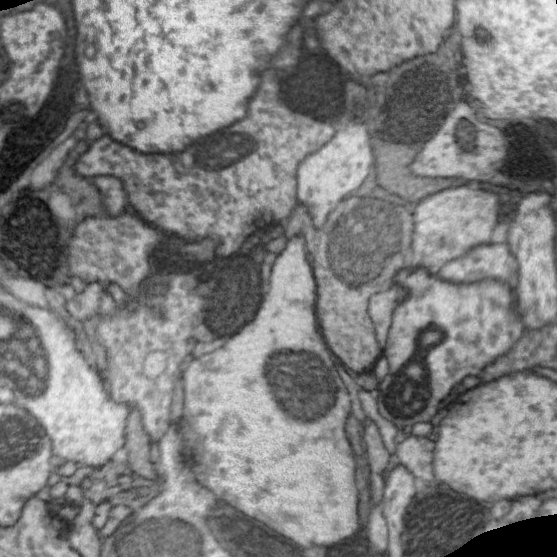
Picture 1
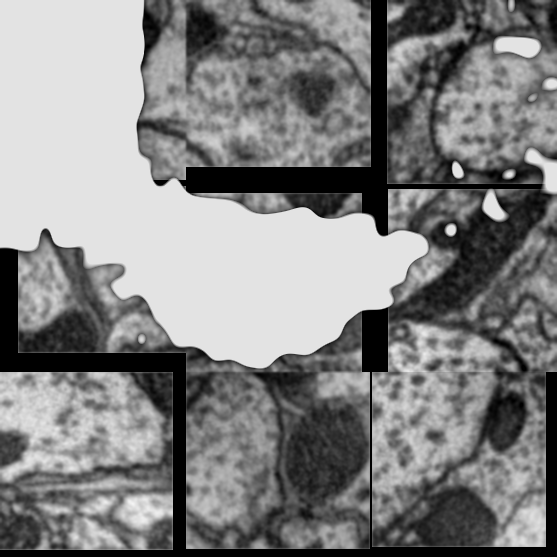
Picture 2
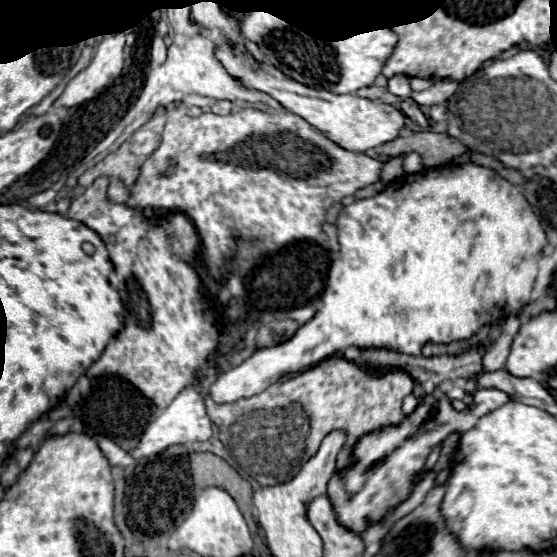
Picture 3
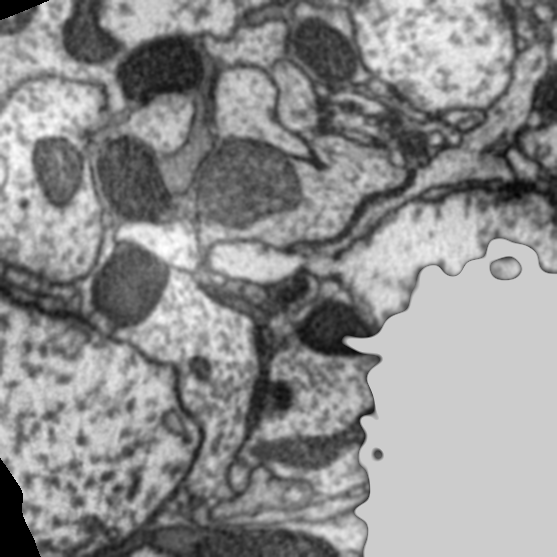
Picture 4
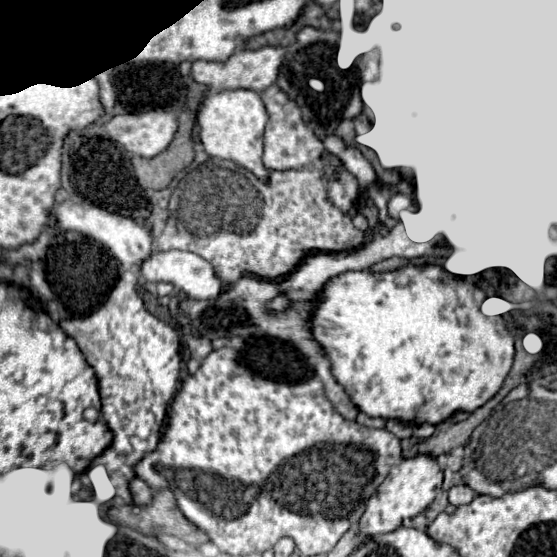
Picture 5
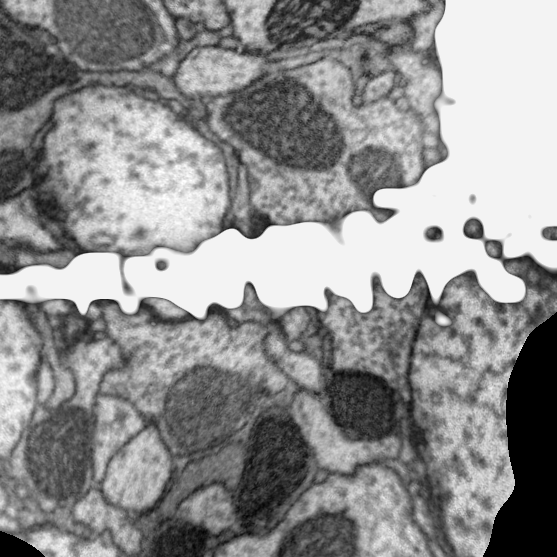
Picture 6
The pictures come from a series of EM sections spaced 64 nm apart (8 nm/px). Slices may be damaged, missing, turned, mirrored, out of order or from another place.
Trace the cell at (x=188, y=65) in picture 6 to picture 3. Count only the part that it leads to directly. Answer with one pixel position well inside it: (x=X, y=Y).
(x=356, y=124)

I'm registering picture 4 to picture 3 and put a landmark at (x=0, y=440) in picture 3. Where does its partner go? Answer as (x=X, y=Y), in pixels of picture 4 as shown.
(x=12, y=314)

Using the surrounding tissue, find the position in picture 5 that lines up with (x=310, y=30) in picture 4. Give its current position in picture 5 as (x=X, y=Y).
(x=314, y=53)

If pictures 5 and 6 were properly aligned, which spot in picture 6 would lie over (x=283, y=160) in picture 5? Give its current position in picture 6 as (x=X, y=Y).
(x=126, y=412)

